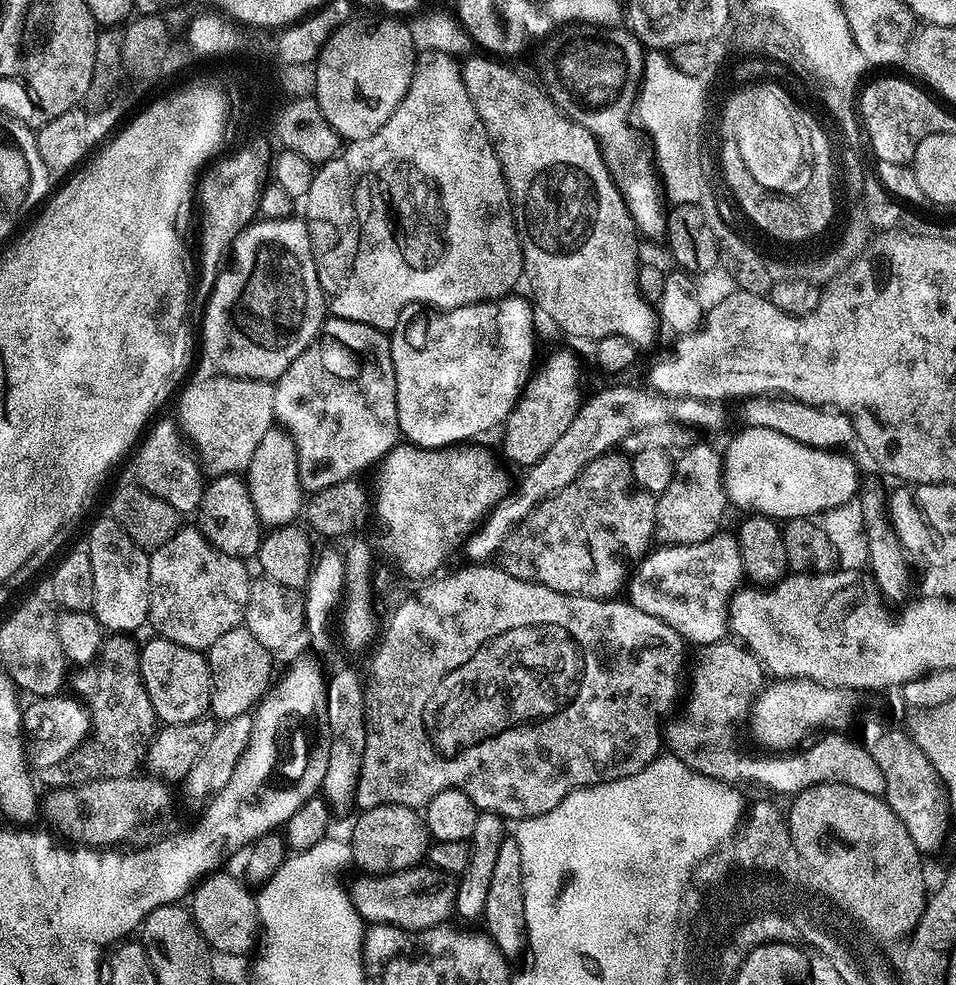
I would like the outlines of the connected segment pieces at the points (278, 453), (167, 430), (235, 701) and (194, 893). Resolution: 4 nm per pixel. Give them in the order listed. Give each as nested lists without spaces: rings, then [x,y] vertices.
[[[273,426],[270,430],[266,430],[265,437],[262,438],[262,442],[258,444],[258,450],[254,452],[254,458],[250,461],[246,469],[246,483],[250,490],[250,496],[256,507],[256,513],[260,515],[261,521],[268,526],[283,526],[285,524],[293,523],[297,518],[296,515],[301,515],[302,509],[306,504],[306,493],[303,488],[300,487],[300,454],[296,448],[296,439],[288,432],[288,429],[283,426]]]
[[[160,424],[154,428],[143,437],[135,453],[135,456],[137,455],[135,483],[150,494],[162,498],[162,502],[170,502],[170,506],[174,506],[174,510],[178,510],[181,514],[195,513],[200,507],[206,487],[205,469],[197,457],[196,461],[188,453],[188,448],[184,445],[185,437],[179,431],[176,433],[168,424]]]
[[[243,626],[234,630],[226,630],[214,646],[206,650],[208,669],[212,675],[212,707],[211,715],[217,721],[249,715],[252,707],[263,698],[272,684],[273,653],[268,651],[250,630]]]
[[[225,870],[205,875],[190,893],[190,911],[202,938],[213,953],[224,956],[244,956],[253,951],[258,940],[256,897],[239,875],[231,876]]]

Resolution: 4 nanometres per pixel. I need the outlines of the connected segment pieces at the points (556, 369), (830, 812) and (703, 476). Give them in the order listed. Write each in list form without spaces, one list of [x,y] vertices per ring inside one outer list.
[[[558,352],[550,357],[542,372],[537,371],[529,379],[526,385],[526,394],[521,395],[516,401],[515,408],[509,413],[506,423],[503,425],[504,432],[504,456],[512,464],[521,464],[521,469],[527,470],[538,463],[554,442],[565,434],[566,428],[570,426],[576,416],[582,402],[580,397],[580,364],[572,352]]]
[[[819,784],[795,793],[792,802],[786,813],[792,818],[796,844],[800,845],[800,852],[816,864],[816,868],[824,868],[824,872],[828,872],[832,888],[840,892],[840,900],[885,935],[904,938],[915,932],[928,906],[930,892],[924,889],[922,854],[914,846],[914,838],[906,834],[906,826],[902,826],[888,801],[874,794],[862,794],[862,790],[854,790],[854,786]]]
[[[697,444],[691,445],[677,457],[670,485],[657,497],[657,529],[667,543],[708,541],[719,533],[720,522],[728,507],[723,455],[708,444]]]

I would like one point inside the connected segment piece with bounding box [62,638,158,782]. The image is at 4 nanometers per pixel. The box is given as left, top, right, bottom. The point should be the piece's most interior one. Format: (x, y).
(125, 722)

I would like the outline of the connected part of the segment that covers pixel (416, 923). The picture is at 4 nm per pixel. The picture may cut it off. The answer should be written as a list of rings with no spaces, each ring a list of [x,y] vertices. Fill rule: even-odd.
[[[428,866],[407,868],[401,872],[360,874],[350,889],[352,905],[360,919],[369,925],[389,924],[407,932],[438,928],[453,913],[456,890],[453,881]]]

